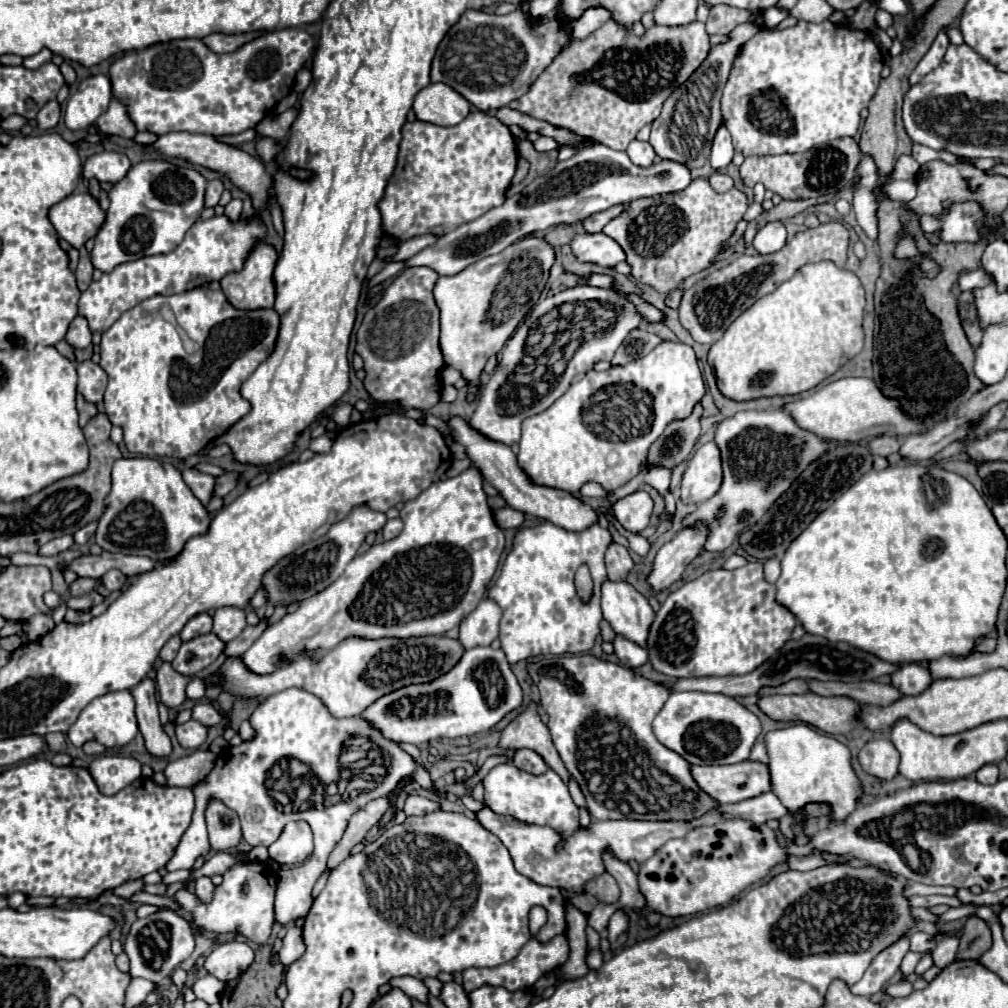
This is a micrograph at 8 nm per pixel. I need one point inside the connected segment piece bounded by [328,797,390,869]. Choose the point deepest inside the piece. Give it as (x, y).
(361, 822)

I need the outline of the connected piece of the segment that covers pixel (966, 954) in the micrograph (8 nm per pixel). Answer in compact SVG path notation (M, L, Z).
M968 917L956 959L980 959L982 953L986 953L990 947L992 935L986 921L982 921L980 917Z

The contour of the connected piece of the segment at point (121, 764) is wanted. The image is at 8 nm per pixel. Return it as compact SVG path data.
M100 755L90 763L88 771L94 777L100 793L114 795L140 777L140 763L134 757Z

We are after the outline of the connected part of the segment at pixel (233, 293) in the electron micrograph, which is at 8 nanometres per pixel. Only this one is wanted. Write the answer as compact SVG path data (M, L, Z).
M258 243L240 273L228 273L220 285L236 309L270 309L274 305L272 271L278 253L268 243Z

